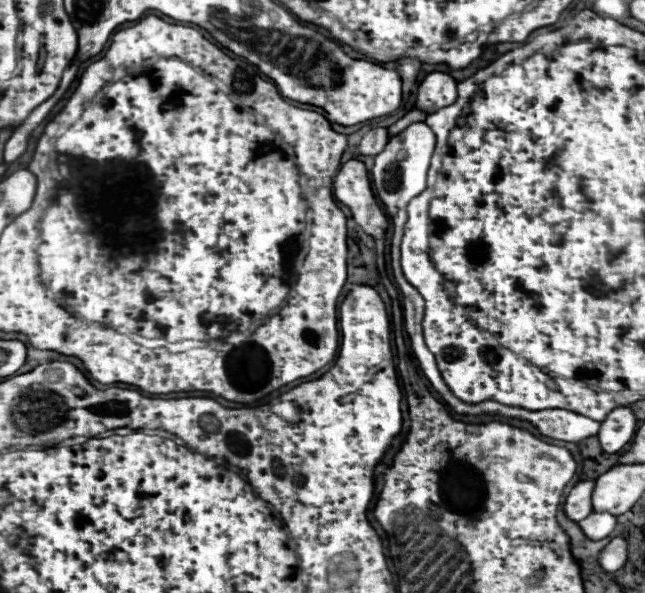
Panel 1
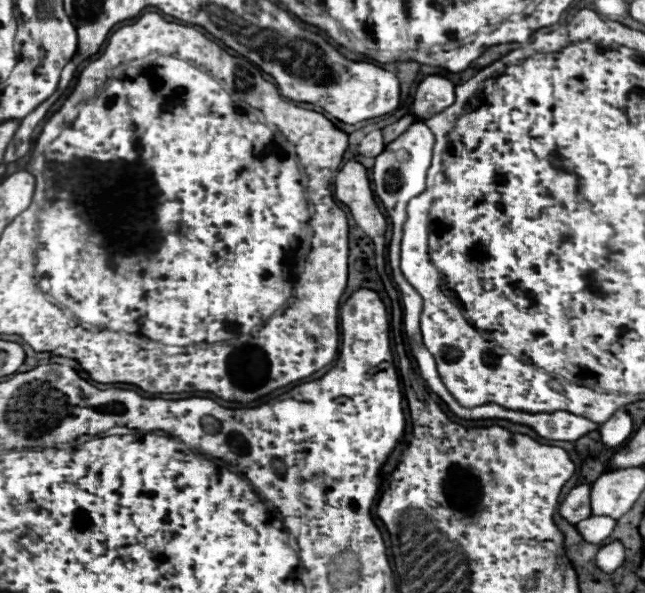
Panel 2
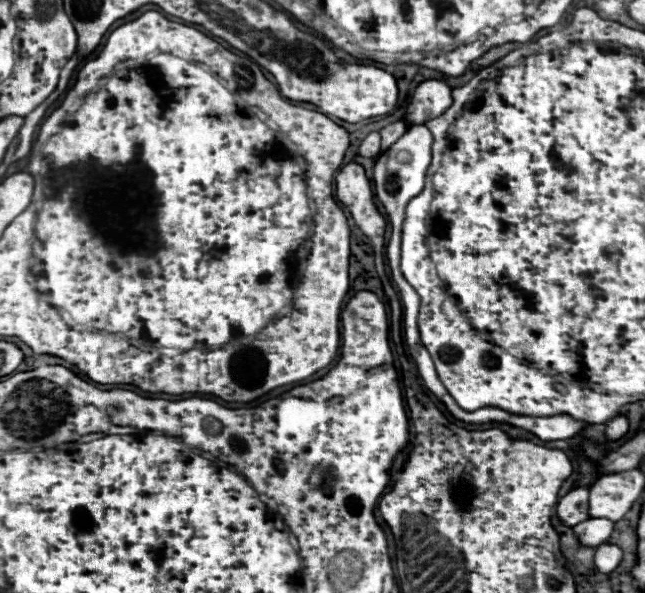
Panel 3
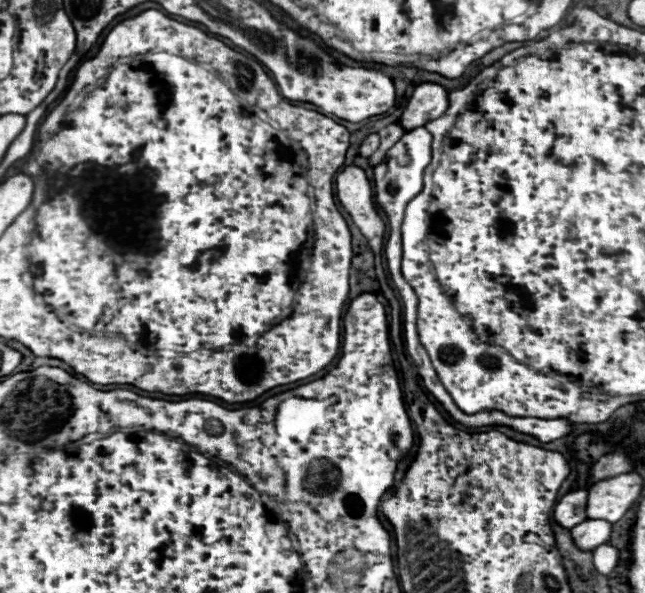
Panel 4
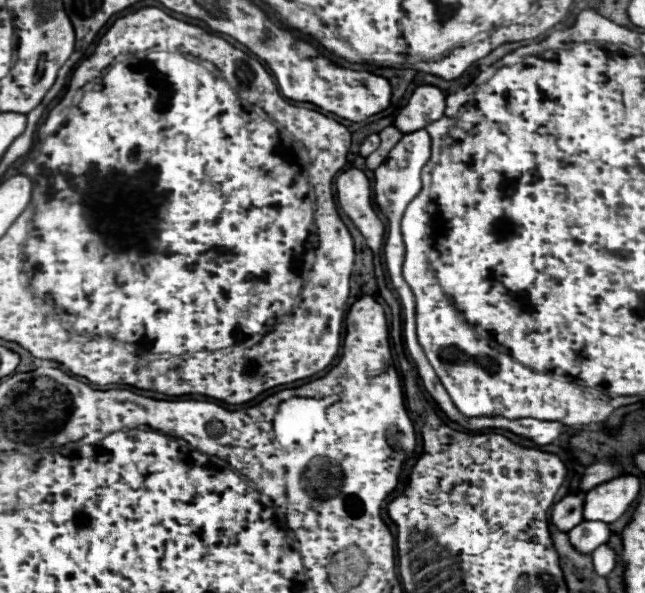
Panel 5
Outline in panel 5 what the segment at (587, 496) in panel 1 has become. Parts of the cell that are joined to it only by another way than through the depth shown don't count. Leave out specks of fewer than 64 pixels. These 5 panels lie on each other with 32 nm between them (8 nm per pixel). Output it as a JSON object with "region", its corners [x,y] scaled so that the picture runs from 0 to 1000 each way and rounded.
{"region":[[[905,830],[881,833],[874,836],[859,857],[856,857],[856,884],[874,897],[887,894],[896,880],[905,877]]]}

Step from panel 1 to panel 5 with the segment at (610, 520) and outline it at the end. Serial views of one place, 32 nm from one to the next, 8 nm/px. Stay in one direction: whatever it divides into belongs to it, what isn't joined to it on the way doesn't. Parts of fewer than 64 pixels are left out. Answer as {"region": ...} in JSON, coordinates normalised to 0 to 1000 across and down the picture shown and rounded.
{"region":[[[902,880],[890,887],[884,897],[884,914],[896,931],[918,934],[927,921],[940,917],[946,907],[946,890],[940,880]]]}

